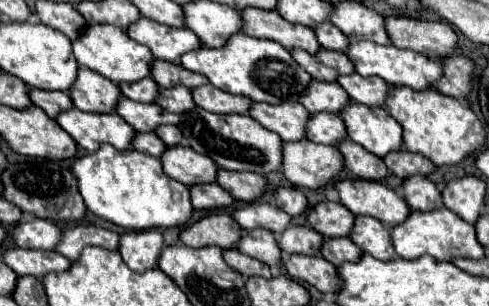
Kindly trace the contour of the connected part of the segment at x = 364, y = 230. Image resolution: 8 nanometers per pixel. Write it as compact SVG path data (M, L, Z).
M357 216L355 228L349 236L363 252L375 256L377 260L395 260L395 248L391 242L391 232L379 220L369 216Z

